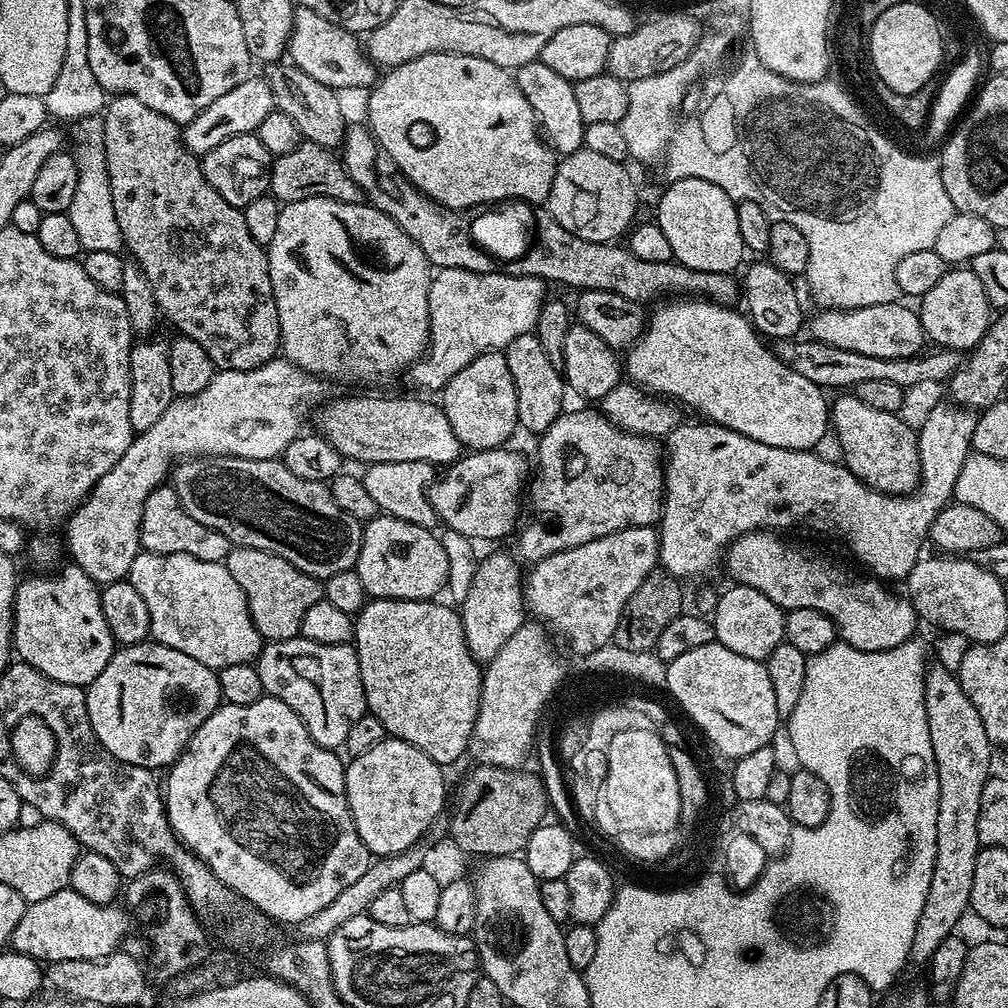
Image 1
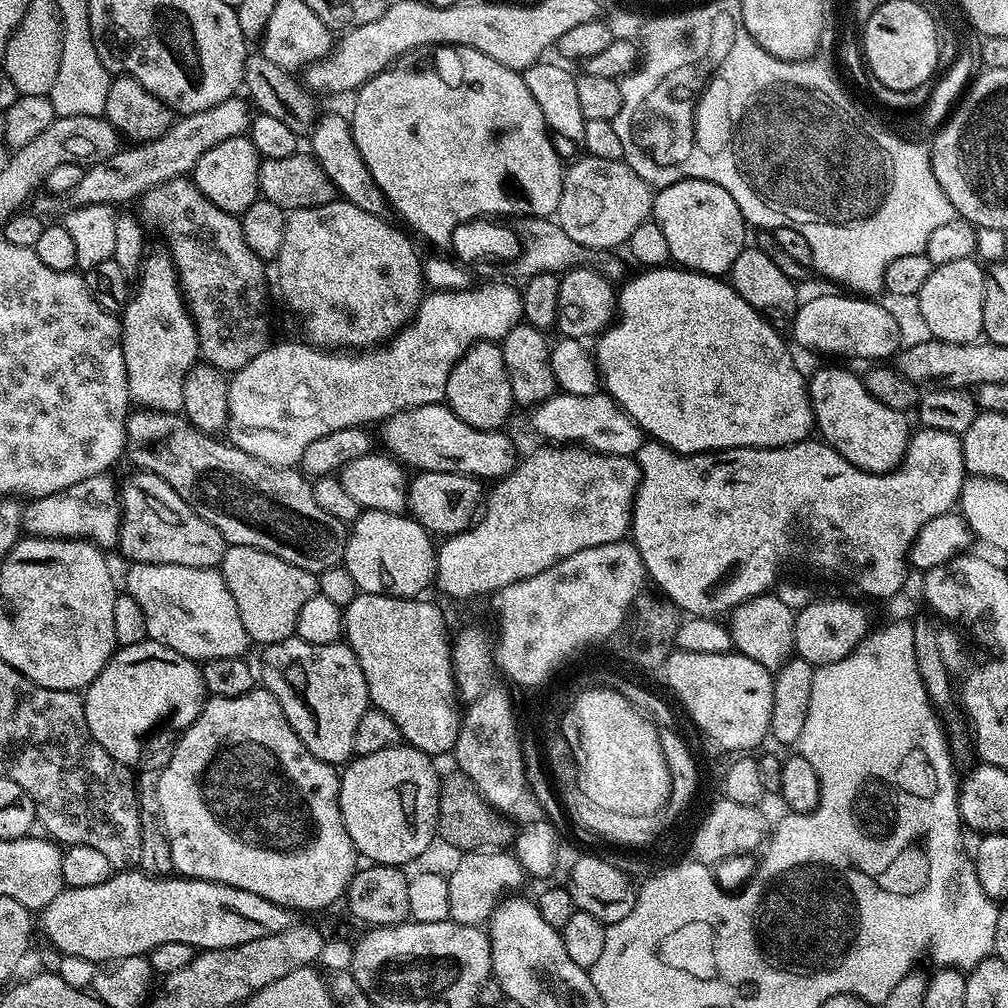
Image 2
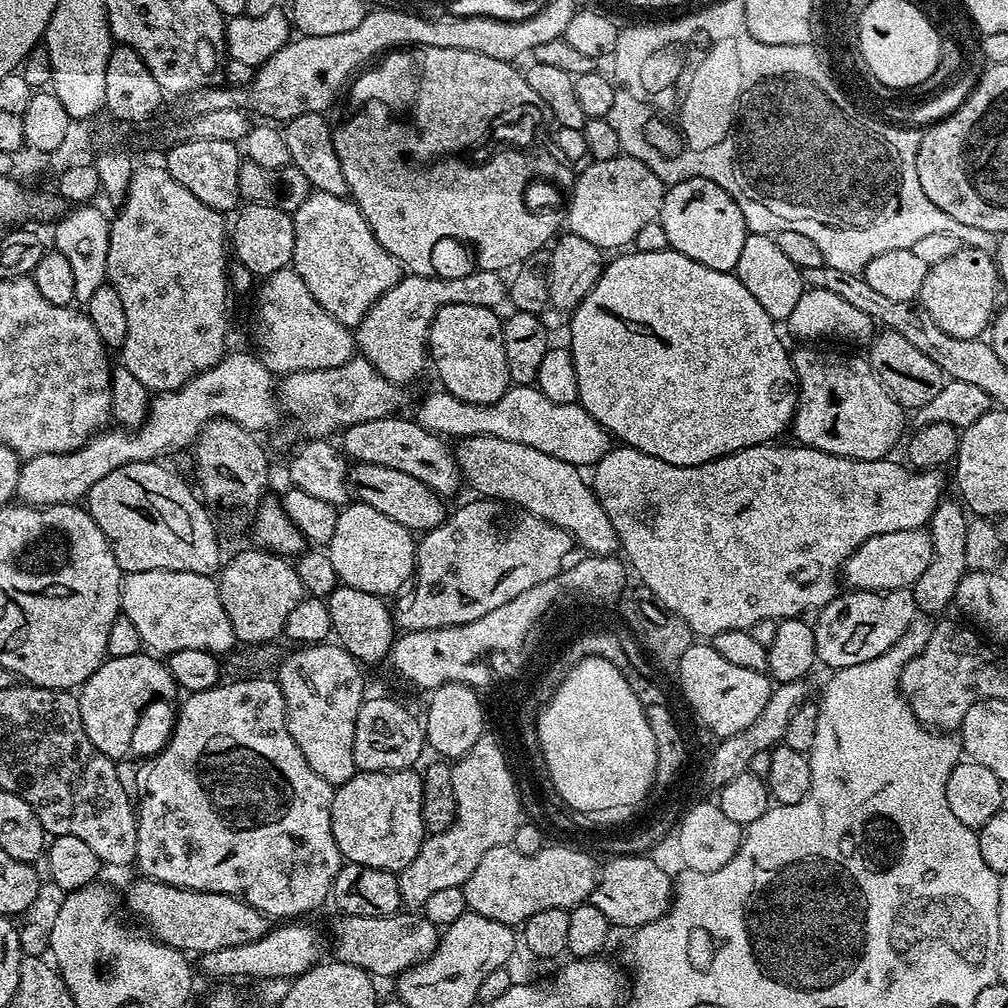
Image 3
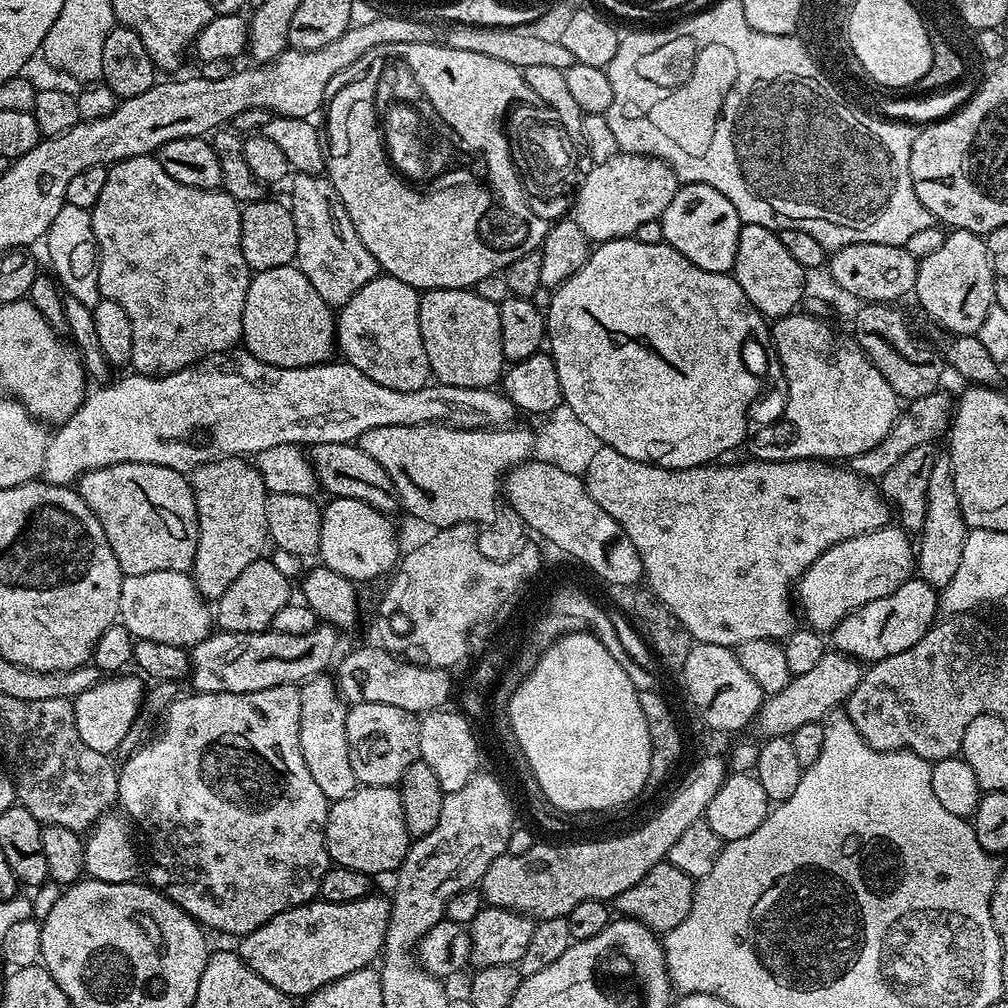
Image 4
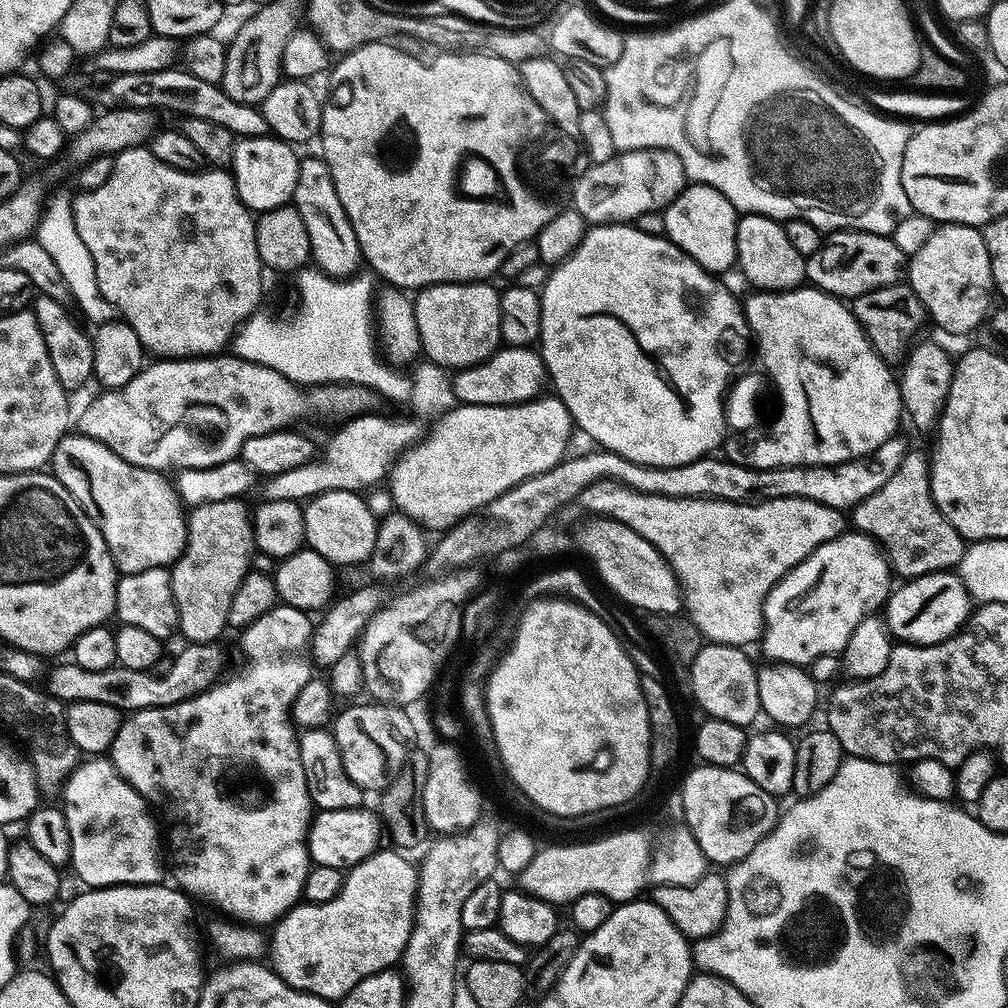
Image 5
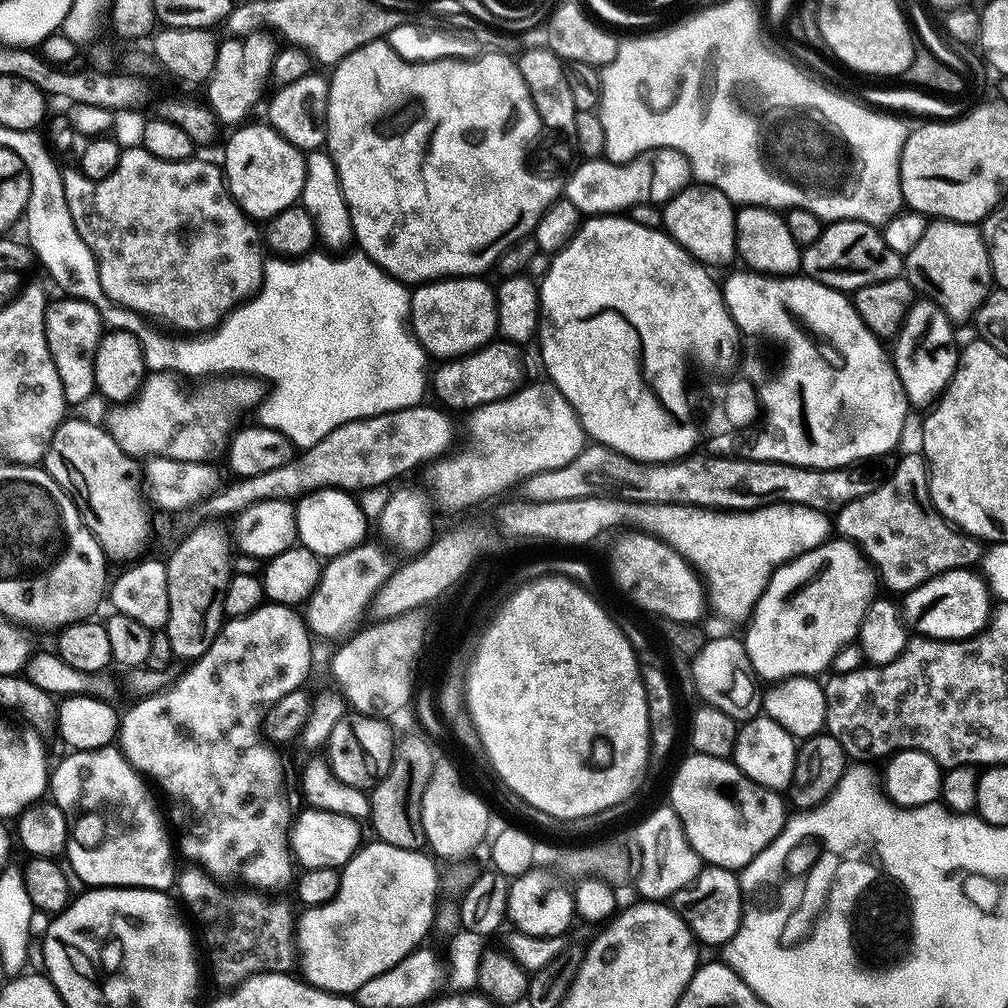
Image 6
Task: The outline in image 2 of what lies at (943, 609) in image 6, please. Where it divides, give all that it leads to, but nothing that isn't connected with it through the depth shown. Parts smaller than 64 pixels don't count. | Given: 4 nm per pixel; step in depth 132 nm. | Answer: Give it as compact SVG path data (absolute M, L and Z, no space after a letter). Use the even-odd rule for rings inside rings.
M816 600L796 612L794 622L795 655L814 666L846 658L868 637L868 612L852 600Z

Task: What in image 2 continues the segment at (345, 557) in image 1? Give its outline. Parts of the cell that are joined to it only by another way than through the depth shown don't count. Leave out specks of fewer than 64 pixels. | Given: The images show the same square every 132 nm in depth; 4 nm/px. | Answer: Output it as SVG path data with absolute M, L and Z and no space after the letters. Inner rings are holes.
M153 408L129 411L124 427L127 459L132 459L139 471L165 480L203 520L223 534L229 545L261 548L286 562L294 562L294 566L302 566L302 570L317 574L341 567L348 528L338 518L326 514L318 502L314 502L311 483L296 468L275 468L246 454L231 442L222 444L218 440L215 435L195 428L183 415L155 412Z

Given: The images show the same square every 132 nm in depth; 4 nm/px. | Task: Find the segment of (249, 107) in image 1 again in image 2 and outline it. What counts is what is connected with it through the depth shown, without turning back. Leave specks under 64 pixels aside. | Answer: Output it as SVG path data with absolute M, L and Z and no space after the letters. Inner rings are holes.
M233 98L218 102L206 110L181 115L173 119L166 134L153 140L133 143L133 148L121 147L120 151L115 152L106 162L87 165L78 186L66 193L66 200L69 200L72 208L99 204L128 206L131 200L139 201L145 192L158 187L159 184L187 177L198 158L206 154L206 150L218 146L218 142L226 142L226 138L247 133L250 123L249 105L241 100Z

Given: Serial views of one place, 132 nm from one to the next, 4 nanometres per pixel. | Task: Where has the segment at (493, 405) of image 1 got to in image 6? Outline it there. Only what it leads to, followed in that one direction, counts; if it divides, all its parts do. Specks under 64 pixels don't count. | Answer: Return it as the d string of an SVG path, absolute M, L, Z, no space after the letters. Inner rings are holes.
M445 278L433 280L411 289L412 310L410 327L417 342L424 348L429 357L441 356L441 361L447 362L458 356L467 356L476 352L486 344L491 344L497 335L496 326L496 294L482 278Z

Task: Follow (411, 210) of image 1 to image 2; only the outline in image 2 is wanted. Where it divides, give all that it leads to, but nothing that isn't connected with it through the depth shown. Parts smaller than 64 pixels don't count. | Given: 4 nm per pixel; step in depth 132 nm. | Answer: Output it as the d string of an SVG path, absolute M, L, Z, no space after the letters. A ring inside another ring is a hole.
M328 112L325 116L317 115L310 129L312 148L310 154L320 163L326 178L335 186L337 193L354 206L366 210L375 216L384 216L387 213L387 201L384 199L379 186L362 162L358 148L352 137L352 126L347 115L340 112Z

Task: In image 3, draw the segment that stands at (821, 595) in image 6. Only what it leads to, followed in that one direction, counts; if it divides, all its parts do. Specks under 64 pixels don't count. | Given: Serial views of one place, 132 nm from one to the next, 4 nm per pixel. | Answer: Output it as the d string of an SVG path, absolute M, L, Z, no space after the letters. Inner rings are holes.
M927 527L910 530L894 530L890 534L878 534L850 554L842 569L842 580L852 590L870 592L889 592L899 588L911 589L922 578L926 566L930 566L932 557L932 536Z

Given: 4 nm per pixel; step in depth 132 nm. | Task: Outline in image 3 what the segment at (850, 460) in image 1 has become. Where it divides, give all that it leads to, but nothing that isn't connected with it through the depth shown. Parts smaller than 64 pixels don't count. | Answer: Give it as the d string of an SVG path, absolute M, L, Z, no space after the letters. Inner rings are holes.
M800 346L797 352L793 351L791 353L792 365L796 371L796 382L798 385L798 399L796 402L796 414L794 417L794 432L796 428L795 439L799 443L807 444L810 448L817 448L823 452L829 452L835 456L845 456L846 458L854 458L855 460L882 460L889 455L888 452L896 443L901 440L905 435L904 432L904 416L906 416L905 409L900 407L899 402L890 395L889 392L882 386L882 382L876 376L875 372L868 367L867 363L861 362L860 364L856 360L851 360L848 356L835 356L832 352L819 352L819 347L816 346Z

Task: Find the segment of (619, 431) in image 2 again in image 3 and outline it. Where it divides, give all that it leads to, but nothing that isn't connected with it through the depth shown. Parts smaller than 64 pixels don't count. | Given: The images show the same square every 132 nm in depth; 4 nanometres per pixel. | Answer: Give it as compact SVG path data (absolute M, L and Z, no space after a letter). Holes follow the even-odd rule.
M527 384L510 386L502 398L493 404L471 404L454 398L449 392L432 392L414 413L416 423L441 438L456 436L493 436L506 438L506 442L522 442L522 446L534 446L542 454L550 454L567 464L594 466L609 450L608 431L599 424L579 403L559 404L550 402L540 389Z

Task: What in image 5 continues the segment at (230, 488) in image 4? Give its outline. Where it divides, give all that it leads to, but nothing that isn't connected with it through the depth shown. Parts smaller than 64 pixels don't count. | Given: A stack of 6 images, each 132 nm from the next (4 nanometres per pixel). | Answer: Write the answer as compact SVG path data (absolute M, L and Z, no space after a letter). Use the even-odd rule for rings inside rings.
M237 498L235 500L222 500L216 502L206 502L205 504L197 504L187 513L188 517L188 541L184 547L184 553L176 560L176 563L171 565L170 575L172 577L172 597L176 603L176 622L178 625L179 635L184 635L183 638L190 644L211 644L219 641L220 635L226 632L228 628L228 619L230 618L230 601L233 600L234 594L238 590L238 586L242 586L242 578L246 578L252 566L252 557L257 551L256 539L252 533L252 518L253 513L250 508L244 505L243 499Z

